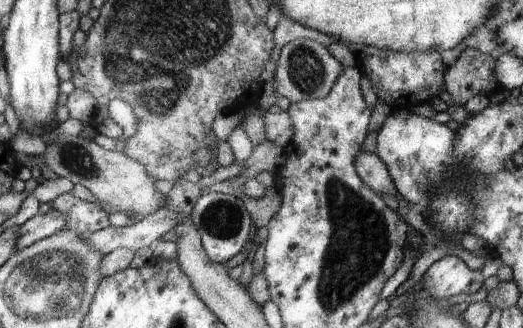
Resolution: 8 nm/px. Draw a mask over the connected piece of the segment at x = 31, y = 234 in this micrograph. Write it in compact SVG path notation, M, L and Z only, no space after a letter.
M50 210L45 214L36 214L24 224L19 225L17 250L28 247L65 227L67 215L61 211Z

